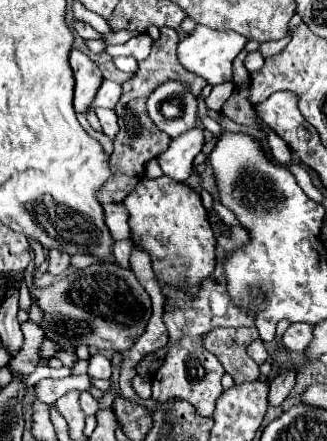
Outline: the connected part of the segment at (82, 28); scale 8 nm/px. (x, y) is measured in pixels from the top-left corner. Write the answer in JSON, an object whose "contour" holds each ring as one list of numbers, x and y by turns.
{"contour":[[73,21,73,29,83,39,99,39,101,37,101,33,97,33,89,23,83,23,83,21]]}

